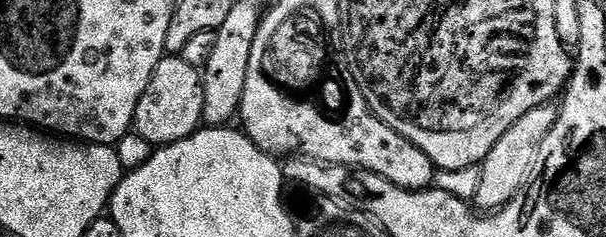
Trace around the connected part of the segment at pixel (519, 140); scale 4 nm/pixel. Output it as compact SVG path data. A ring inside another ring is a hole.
M546 104L539 108L531 108L527 116L519 116L499 140L495 140L495 148L487 152L487 156L481 161L481 175L479 176L479 189L471 200L472 205L481 212L496 212L504 210L509 201L521 190L525 189L529 173L533 171L533 164L537 160L537 153L547 140L547 132L555 128L555 120L559 113L558 107L553 104Z

